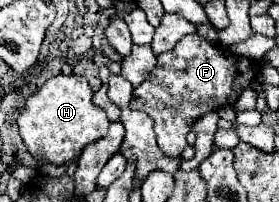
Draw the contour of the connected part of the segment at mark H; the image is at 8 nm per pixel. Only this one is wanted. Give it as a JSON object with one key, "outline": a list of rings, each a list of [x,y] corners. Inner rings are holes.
{"outline":[[[56,75],[48,79],[32,97],[28,97],[18,117],[18,129],[30,155],[38,163],[54,165],[78,159],[86,145],[96,143],[106,135],[108,125],[106,113],[92,103],[92,89],[80,75]]]}

